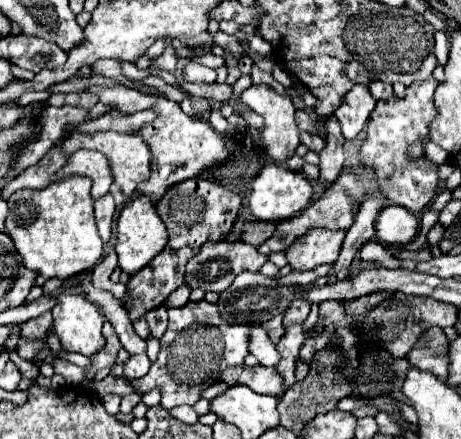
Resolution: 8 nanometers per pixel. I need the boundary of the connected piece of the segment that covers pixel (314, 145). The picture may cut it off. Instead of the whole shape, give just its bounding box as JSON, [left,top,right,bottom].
[300,132,326,152]

